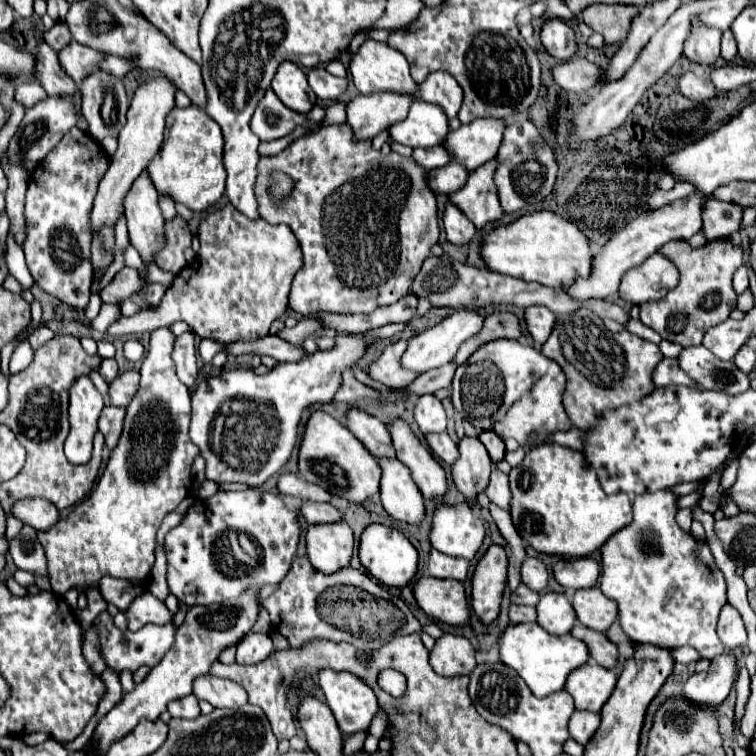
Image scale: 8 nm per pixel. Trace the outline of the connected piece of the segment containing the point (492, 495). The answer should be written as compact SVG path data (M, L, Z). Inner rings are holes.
M493 469L485 495L487 495L495 505L499 505L501 509L509 509L511 491L509 491L509 479L507 479L507 475L501 473L499 469Z

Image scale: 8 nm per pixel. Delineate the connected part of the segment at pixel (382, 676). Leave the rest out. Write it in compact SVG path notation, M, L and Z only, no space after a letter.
M385 669L379 673L379 687L389 695L403 695L407 691L407 677L403 677L399 671Z

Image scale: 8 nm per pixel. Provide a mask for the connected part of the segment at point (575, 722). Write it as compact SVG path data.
M575 711L569 721L569 733L571 739L577 743L587 743L595 729L599 727L599 713L587 713L587 711Z

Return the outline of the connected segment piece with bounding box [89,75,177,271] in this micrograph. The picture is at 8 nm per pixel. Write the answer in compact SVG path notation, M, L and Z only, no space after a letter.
M159 75L159 77L153 77L153 79L145 81L143 85L139 85L131 99L131 105L127 111L127 125L119 133L119 149L111 157L111 167L99 183L99 191L93 201L93 209L91 209L91 217L89 217L91 235L93 235L93 241L91 241L93 271L105 269L113 261L113 253L103 245L99 233L105 227L115 227L117 219L123 215L123 199L125 199L127 191L131 189L133 181L147 169L151 157L155 157L155 153L161 149L165 117L175 107L175 91L177 91L177 87L167 77Z

